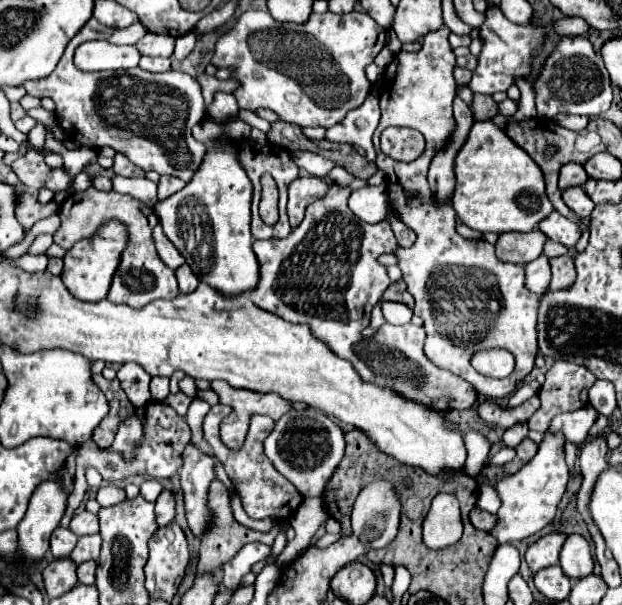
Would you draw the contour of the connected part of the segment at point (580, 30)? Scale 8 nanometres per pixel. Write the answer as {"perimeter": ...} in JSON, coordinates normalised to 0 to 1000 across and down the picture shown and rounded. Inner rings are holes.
{"perimeter":[[[905,28],[889,35],[889,48],[899,58],[941,58],[947,43],[934,28]]]}

